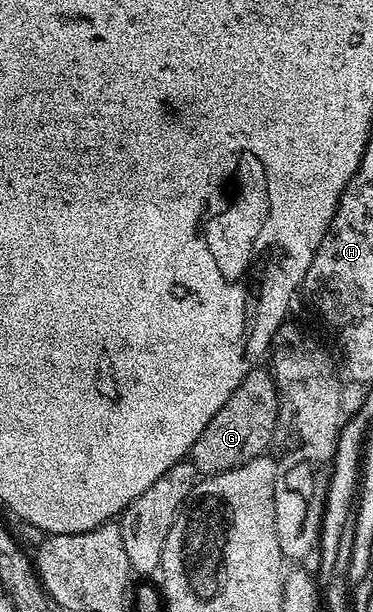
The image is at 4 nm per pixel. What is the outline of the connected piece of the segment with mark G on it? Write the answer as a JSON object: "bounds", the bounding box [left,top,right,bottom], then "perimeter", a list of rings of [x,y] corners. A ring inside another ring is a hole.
{"bounds":[191,367,279,475],"perimeter":[[[254,367],[250,373],[233,389],[231,399],[215,411],[211,423],[203,427],[203,435],[195,439],[191,450],[191,460],[197,466],[198,474],[212,475],[231,471],[237,462],[252,457],[261,446],[272,441],[273,415],[279,411],[274,400],[277,388],[273,374],[268,368]]]}

